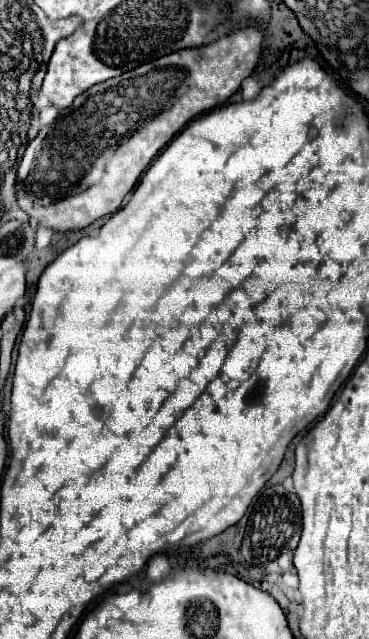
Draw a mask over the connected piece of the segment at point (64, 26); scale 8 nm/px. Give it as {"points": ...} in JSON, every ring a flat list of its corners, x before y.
{"points":[[46,16,46,22,38,22,40,29,42,29,42,37,44,37,44,63,40,65,40,69,36,71,38,73,46,73,46,65,50,60,50,57,55,49,56,43,68,35,71,35,75,29,82,23,82,20,77,16,71,16,66,19,51,21]]}

